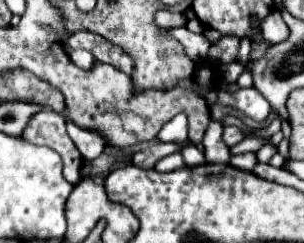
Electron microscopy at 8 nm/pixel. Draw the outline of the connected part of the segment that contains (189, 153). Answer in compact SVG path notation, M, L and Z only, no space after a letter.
M189 145L189 147L185 147L183 151L181 151L181 155L183 155L183 161L185 161L185 165L189 165L189 167L193 167L193 165L203 165L205 163L205 157L203 157L203 153L195 147L195 145Z

